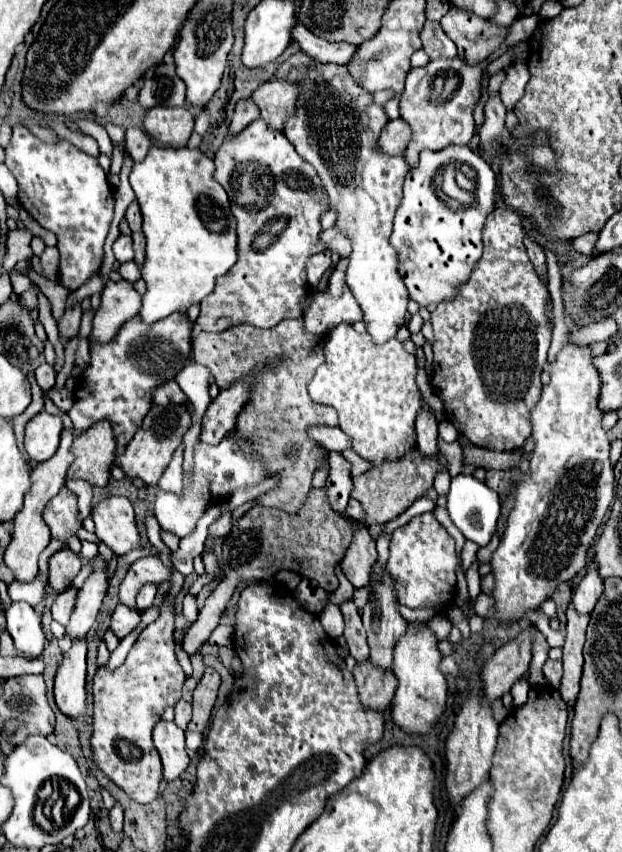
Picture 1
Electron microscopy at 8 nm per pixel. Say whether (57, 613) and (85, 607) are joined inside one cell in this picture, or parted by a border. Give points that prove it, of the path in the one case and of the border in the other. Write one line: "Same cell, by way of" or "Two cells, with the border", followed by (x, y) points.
Two cells, with the border (66, 627), (69, 625), (69, 620), (76, 604), (76, 595), (78, 594), (77, 589)

